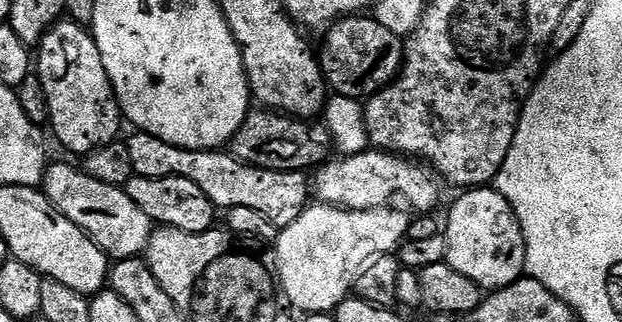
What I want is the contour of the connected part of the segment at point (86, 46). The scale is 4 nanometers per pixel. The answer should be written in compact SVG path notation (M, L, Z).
M62 20L52 26L39 43L39 53L35 58L35 73L47 92L49 104L48 125L53 126L53 134L73 154L88 156L94 150L110 146L118 141L123 123L121 107L117 104L117 95L113 92L113 85L107 76L107 68L103 68L103 56L99 56L97 41L86 27L80 26L72 20Z

